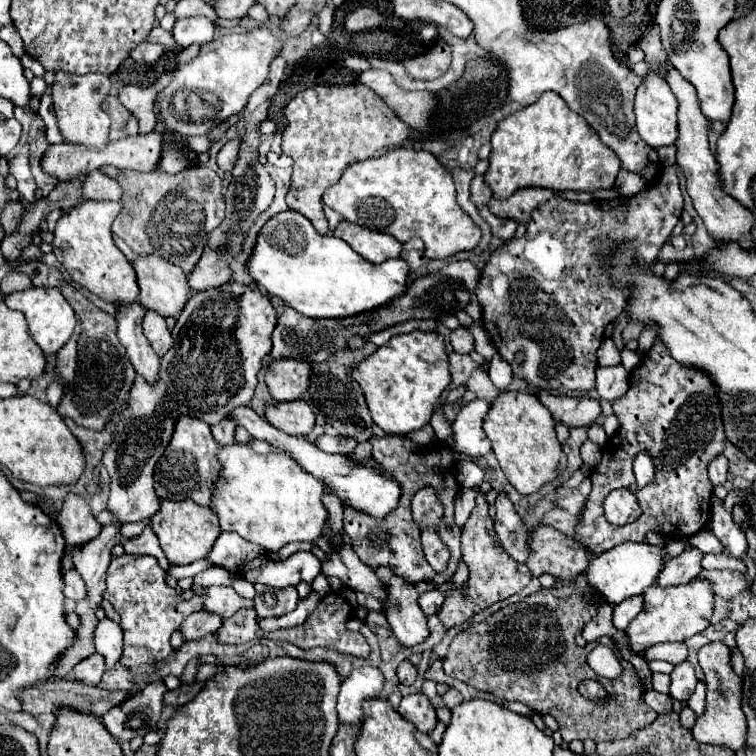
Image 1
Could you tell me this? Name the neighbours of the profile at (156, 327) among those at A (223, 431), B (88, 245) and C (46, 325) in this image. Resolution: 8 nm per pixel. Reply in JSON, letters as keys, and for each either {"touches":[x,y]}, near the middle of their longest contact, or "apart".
{"A":"apart","B":"apart","C":"apart"}

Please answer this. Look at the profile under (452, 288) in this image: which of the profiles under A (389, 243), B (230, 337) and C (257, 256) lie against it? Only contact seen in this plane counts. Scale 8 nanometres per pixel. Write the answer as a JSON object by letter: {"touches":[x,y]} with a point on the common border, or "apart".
{"A":"apart","B":{"touches":[271,341]},"C":{"touches":[348,315]}}

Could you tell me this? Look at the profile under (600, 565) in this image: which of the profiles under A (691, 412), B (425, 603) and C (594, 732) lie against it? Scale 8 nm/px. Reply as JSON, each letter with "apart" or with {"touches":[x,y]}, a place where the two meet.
{"A":{"touches":[618,545]},"B":"apart","C":{"touches":[594,588]}}

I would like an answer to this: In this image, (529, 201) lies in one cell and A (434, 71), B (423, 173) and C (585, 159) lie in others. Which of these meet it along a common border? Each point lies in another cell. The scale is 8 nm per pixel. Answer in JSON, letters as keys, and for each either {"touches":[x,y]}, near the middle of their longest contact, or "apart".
{"A":"apart","B":"apart","C":{"touches":[524,187]}}

